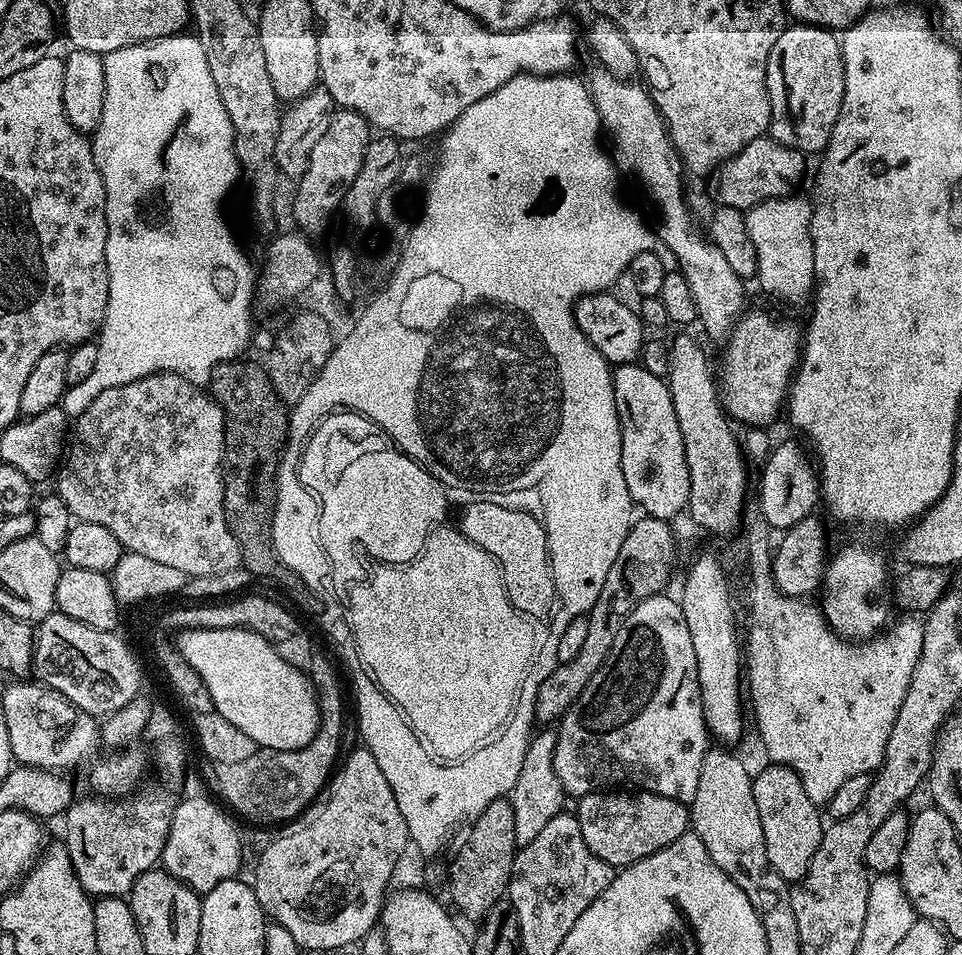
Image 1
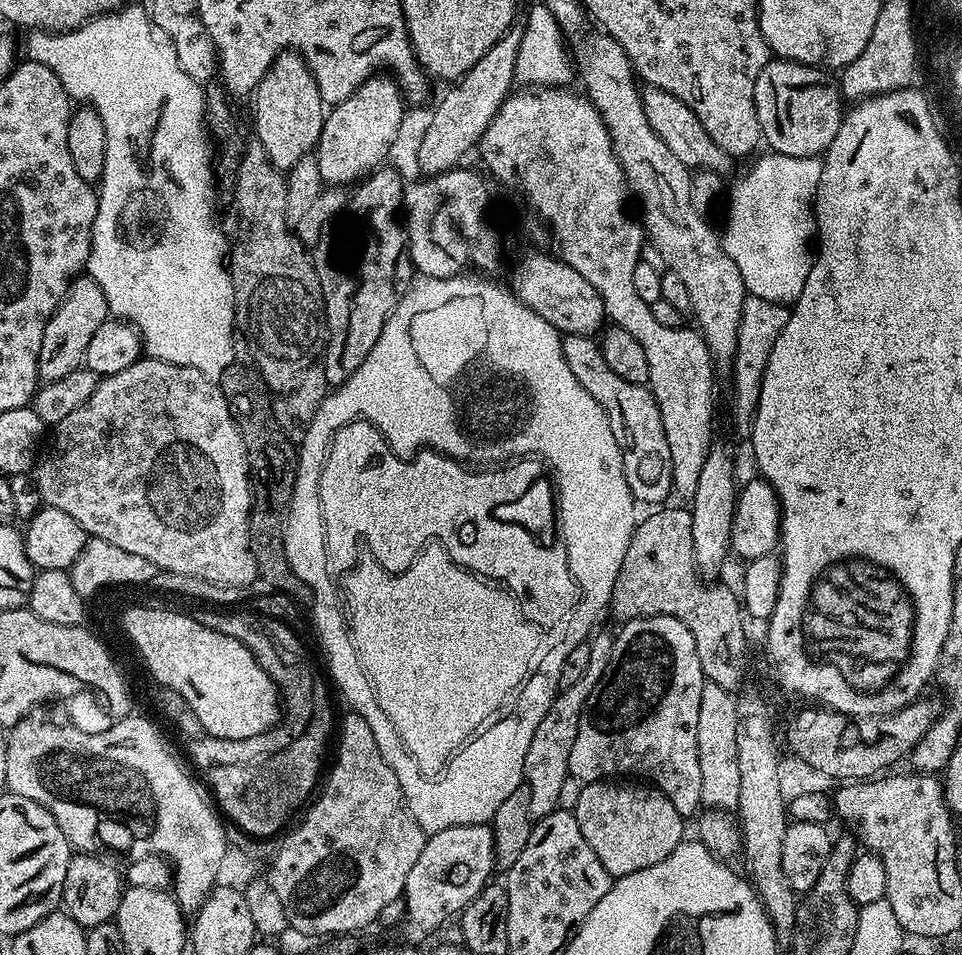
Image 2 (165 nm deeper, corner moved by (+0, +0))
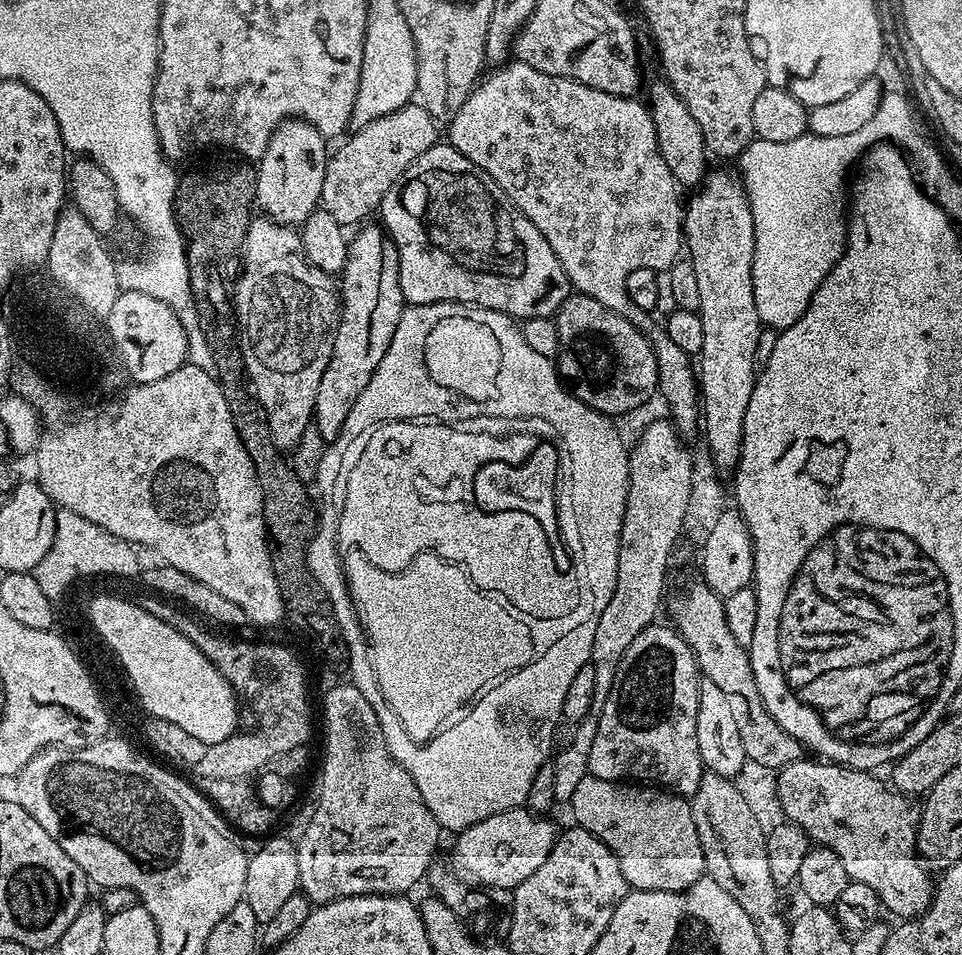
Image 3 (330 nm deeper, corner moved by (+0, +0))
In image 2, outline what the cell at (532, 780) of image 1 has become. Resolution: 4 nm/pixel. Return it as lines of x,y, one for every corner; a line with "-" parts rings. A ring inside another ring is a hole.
599,632
590,640
590,663
586,666
586,674
582,674
574,686
561,688
556,693
550,710
546,710
546,718
538,722
538,730
534,730
534,738
530,738
530,750
526,750
524,763
524,783
530,786
529,814
533,821
538,821
561,807
560,795
564,792
564,783
569,783
570,780
570,750
574,750
574,738
578,738
578,722
590,694
594,694
594,686
598,686
602,674
606,674
612,653
613,633

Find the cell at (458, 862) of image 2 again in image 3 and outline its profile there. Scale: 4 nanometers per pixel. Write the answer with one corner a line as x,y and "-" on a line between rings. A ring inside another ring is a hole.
521,806
502,810
502,814
490,814
490,818
486,818
482,822
474,822
474,826
465,828
455,837
456,845
452,848
452,856
456,859
457,864
455,867
461,873
472,872
471,879
477,885
485,888
506,888
509,890
517,888
519,884
526,882
526,878
530,878
530,874
534,874
534,870
538,870
538,866
542,866
542,862
546,862
546,854
550,854
550,850
554,846
558,828
555,828
546,819
548,818
541,818
537,813

